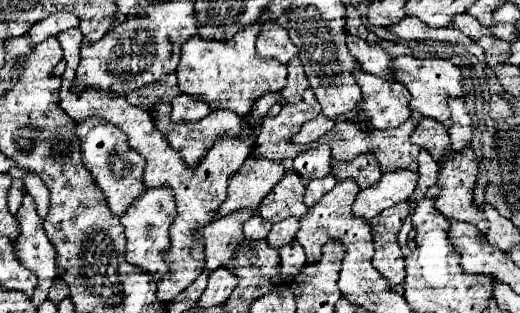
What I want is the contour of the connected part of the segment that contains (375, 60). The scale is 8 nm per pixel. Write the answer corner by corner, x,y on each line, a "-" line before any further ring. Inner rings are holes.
347,35
347,47
351,55
359,61
363,71
373,73
383,79
393,79
393,69
391,69
391,55
385,53
379,45
369,45
367,41

